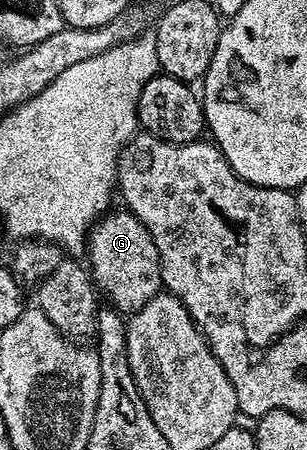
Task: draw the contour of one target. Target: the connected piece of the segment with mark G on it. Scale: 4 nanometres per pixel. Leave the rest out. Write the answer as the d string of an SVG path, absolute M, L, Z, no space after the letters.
M109 211L92 227L86 242L87 268L99 292L109 297L111 308L131 315L161 292L160 256L154 239L133 213Z

